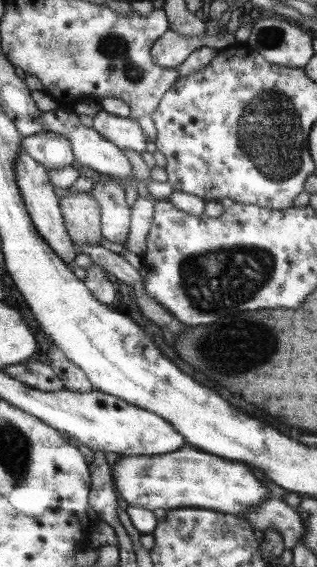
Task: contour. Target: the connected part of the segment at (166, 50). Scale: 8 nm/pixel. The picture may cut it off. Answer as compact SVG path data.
M170 28L152 48L152 57L156 64L160 64L163 68L177 69L198 48L208 47L223 50L232 45L237 45L235 34L212 34L210 36L202 33L202 35L188 36L174 32Z

